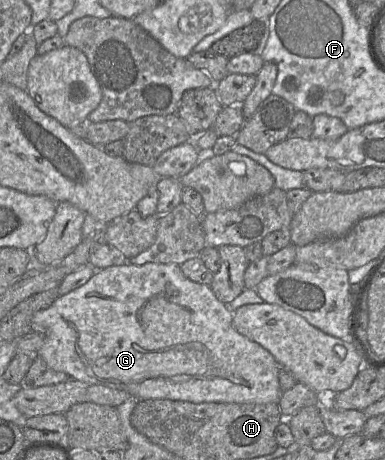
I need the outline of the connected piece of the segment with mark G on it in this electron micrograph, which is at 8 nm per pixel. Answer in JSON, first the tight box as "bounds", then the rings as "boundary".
{"bounds":[31,260,283,403],"boundary":[[[120,260],[108,268],[96,270],[84,285],[59,296],[50,307],[35,312],[31,320],[31,330],[44,335],[44,343],[38,351],[38,355],[53,370],[64,372],[70,379],[88,385],[98,384],[124,390],[138,400],[170,399],[193,403],[278,403],[283,393],[278,378],[282,368],[269,351],[237,332],[232,320],[233,312],[216,298],[211,287],[188,279],[182,273],[180,265],[163,263],[134,265]]]}

